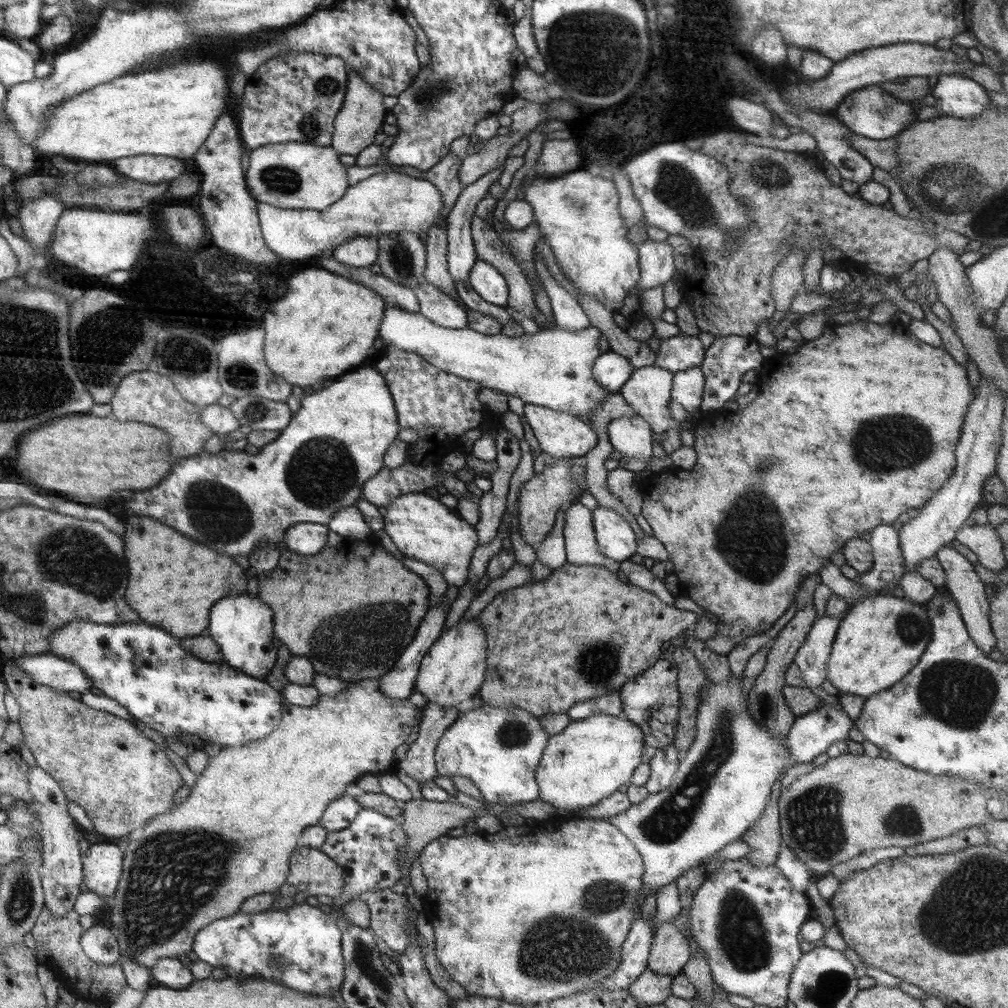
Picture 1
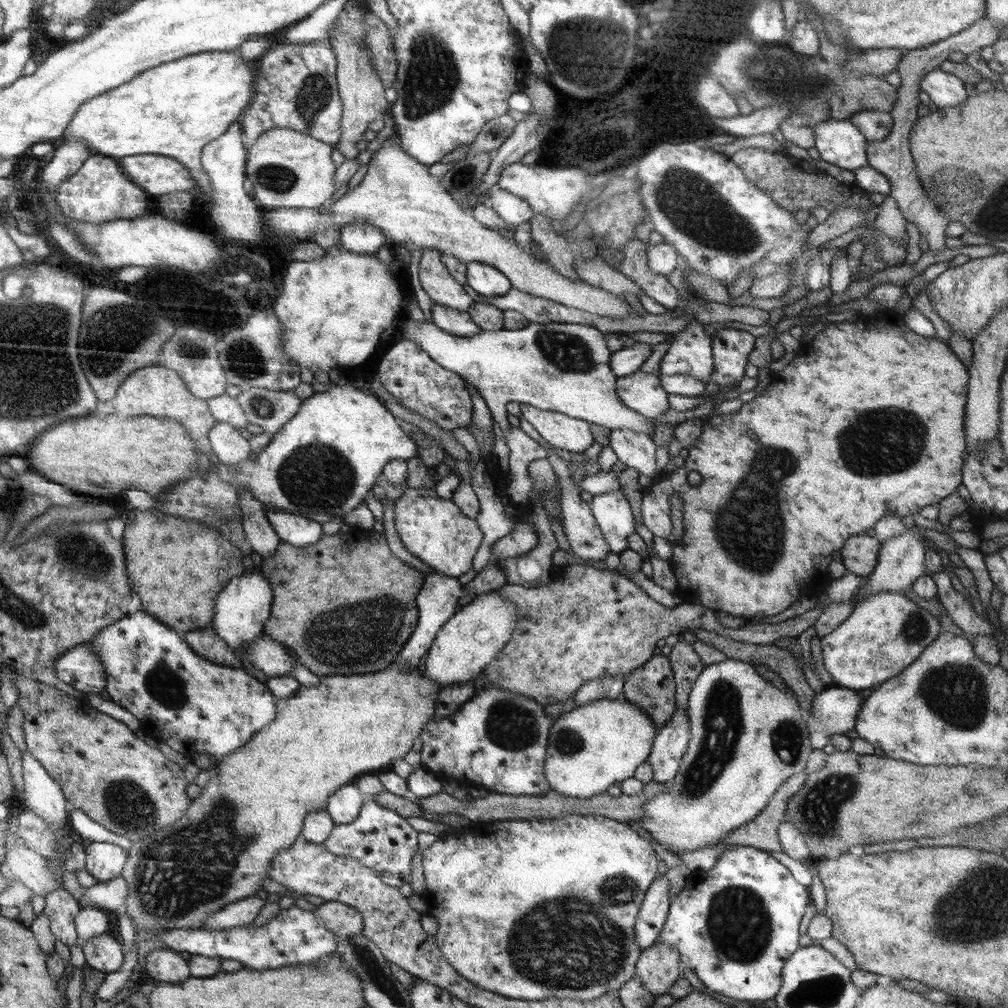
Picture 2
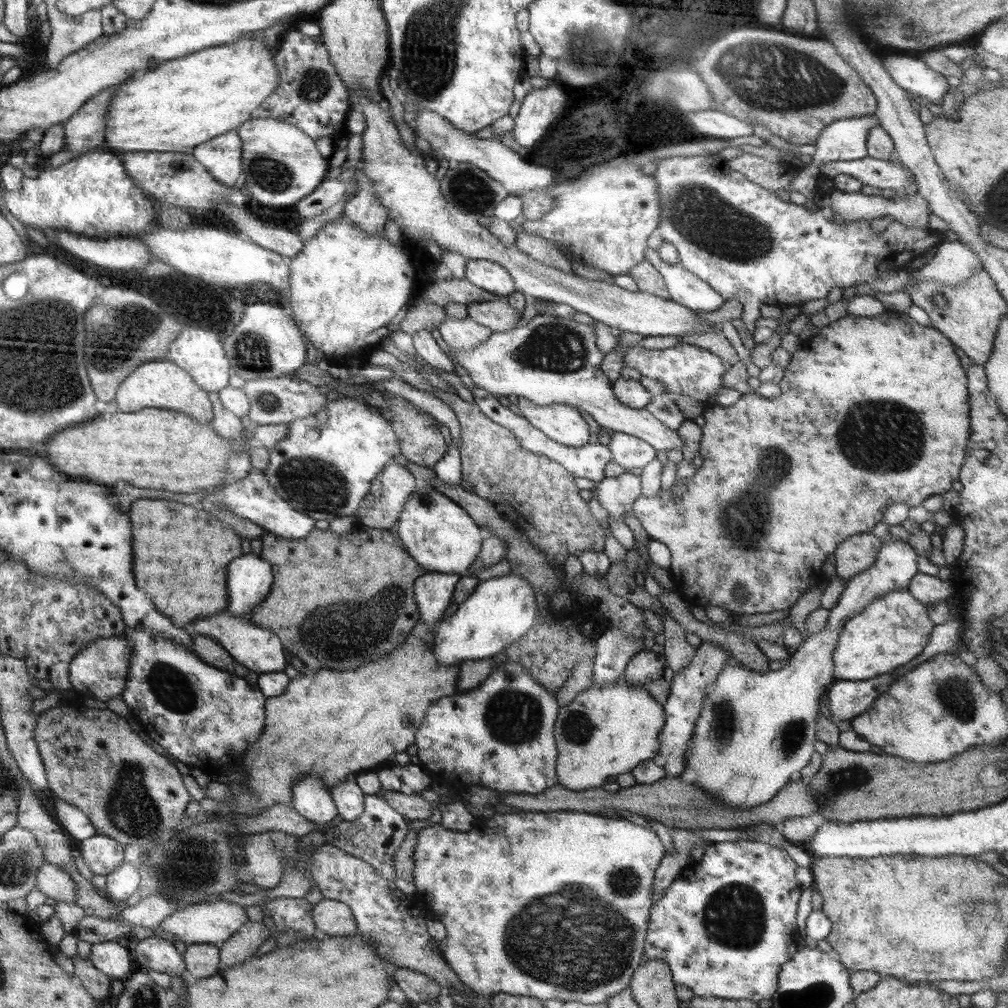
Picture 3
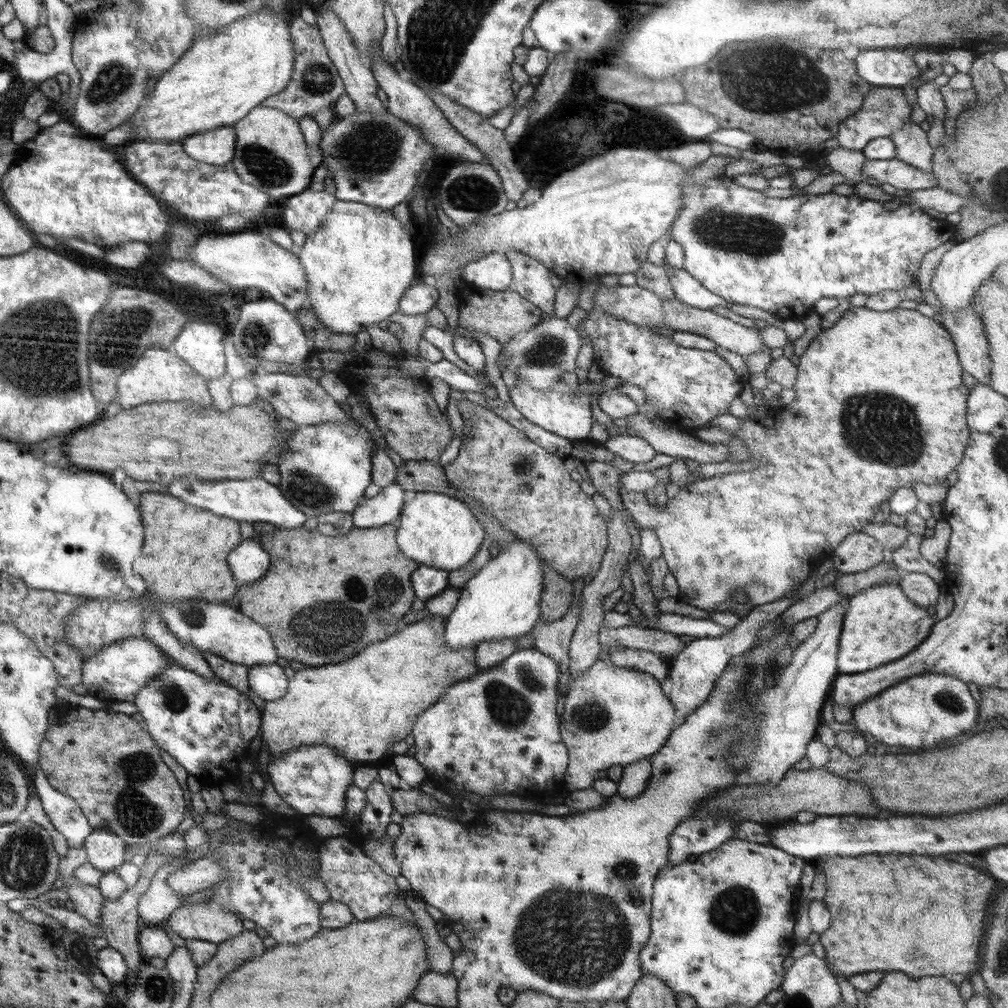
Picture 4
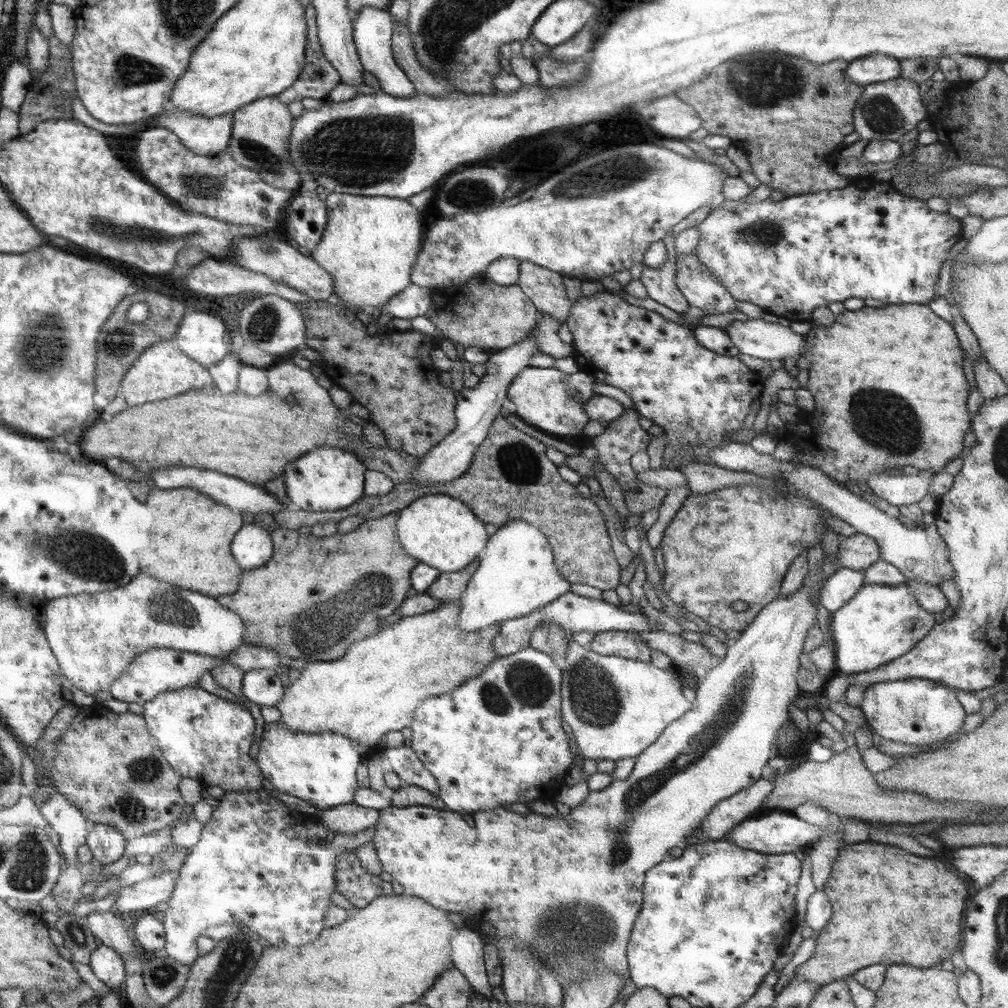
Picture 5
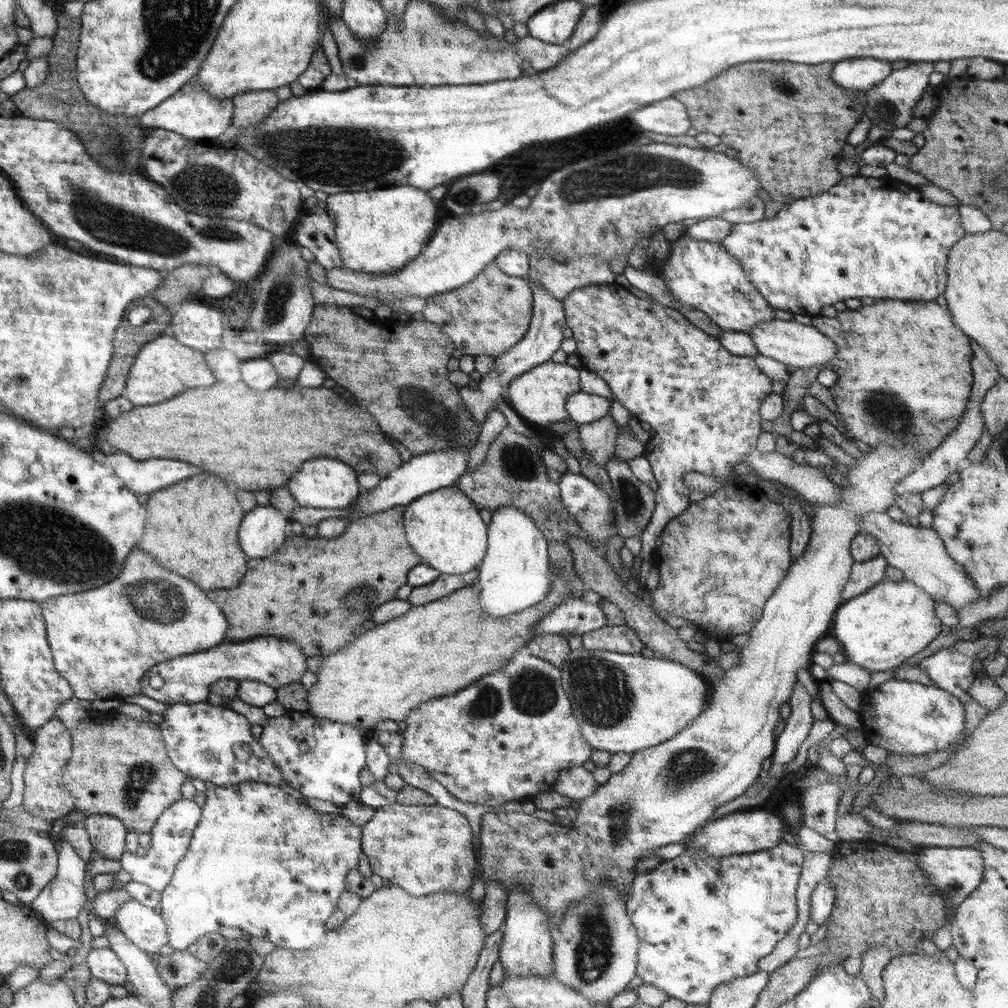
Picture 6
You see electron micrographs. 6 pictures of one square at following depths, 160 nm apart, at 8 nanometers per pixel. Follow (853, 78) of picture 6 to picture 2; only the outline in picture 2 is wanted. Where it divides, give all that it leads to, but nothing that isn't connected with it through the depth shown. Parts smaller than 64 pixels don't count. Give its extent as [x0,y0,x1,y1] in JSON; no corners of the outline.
[919,68,970,109]

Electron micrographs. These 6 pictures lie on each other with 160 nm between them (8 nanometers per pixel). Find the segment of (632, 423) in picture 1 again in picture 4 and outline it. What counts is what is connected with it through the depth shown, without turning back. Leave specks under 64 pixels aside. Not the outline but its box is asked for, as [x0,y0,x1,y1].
[604,434,657,464]

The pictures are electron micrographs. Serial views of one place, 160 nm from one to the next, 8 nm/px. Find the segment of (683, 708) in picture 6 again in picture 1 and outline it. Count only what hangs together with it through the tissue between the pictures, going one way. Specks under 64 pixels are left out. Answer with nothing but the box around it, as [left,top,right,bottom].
[535,713,645,813]

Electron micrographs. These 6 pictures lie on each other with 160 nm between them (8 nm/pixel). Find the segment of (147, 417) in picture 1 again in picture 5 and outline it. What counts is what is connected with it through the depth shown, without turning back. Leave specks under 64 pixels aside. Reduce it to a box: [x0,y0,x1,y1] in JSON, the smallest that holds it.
[121,340,216,407]

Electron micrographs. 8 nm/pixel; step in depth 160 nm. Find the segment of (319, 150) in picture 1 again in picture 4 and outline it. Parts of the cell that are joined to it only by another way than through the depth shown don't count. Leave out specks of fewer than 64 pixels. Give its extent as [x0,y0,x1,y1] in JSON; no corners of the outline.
[231,105,316,202]

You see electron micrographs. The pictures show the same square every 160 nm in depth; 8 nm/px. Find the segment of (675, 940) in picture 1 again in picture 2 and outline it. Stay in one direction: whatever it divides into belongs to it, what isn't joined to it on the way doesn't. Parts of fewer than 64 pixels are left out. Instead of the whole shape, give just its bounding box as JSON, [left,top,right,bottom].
[635,944,682,998]

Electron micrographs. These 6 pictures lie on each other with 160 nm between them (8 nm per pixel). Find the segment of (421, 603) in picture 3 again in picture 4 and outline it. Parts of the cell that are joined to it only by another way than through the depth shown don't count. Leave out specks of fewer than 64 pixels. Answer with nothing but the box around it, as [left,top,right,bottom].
[410,565,450,601]

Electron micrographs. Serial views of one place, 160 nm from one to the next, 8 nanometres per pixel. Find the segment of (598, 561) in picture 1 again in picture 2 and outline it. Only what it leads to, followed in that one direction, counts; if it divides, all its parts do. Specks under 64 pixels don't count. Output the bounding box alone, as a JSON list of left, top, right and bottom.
[515,416,611,560]

